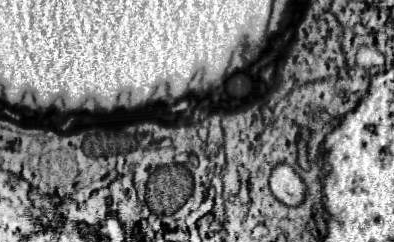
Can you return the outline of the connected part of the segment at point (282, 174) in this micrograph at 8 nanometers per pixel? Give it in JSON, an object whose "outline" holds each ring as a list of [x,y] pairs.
{"outline":[[[276,164],[270,174],[270,192],[288,206],[298,206],[304,200],[304,182],[288,164]]]}

